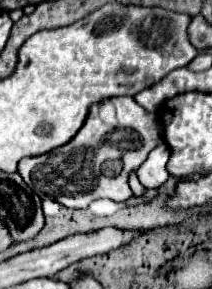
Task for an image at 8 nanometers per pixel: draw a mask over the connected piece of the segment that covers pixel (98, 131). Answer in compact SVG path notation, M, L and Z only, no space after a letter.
M111 97L101 105L93 105L85 125L69 143L45 155L23 157L19 175L41 199L53 199L67 209L85 209L91 201L103 197L123 203L133 197L129 175L161 143L163 121L155 121L133 97Z

